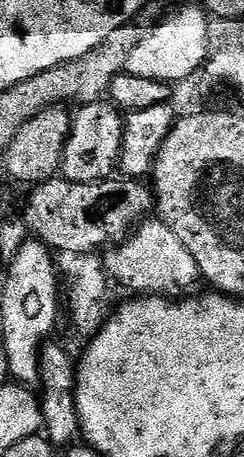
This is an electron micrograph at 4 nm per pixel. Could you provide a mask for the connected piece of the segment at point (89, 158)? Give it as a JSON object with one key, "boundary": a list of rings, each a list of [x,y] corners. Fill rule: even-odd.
{"boundary":[[[110,100],[87,102],[79,110],[82,111],[73,117],[70,125],[60,174],[69,182],[100,182],[111,177],[119,169],[122,137],[126,131],[124,114]]]}

